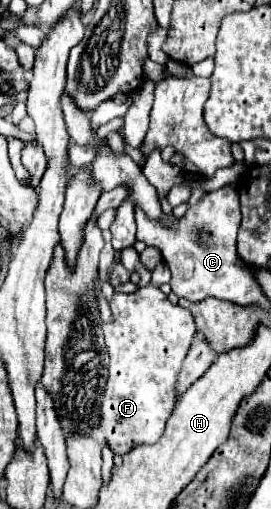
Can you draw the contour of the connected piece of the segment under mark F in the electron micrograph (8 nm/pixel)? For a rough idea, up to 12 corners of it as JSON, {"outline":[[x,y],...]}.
{"outline":[[159,289],[115,293],[101,429],[155,443],[179,403],[195,317]]}

